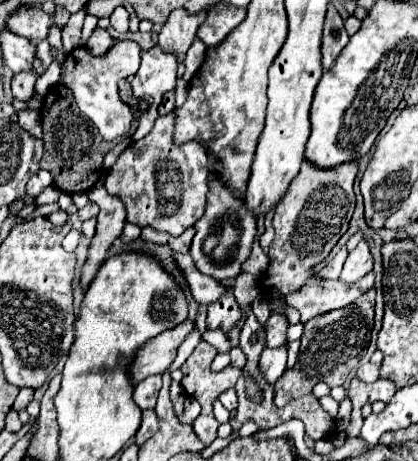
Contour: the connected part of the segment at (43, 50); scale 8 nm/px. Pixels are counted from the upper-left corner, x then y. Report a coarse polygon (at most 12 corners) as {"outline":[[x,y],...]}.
{"outline":[[43,40],[37,46],[37,57],[44,72],[53,61],[51,45]]}

